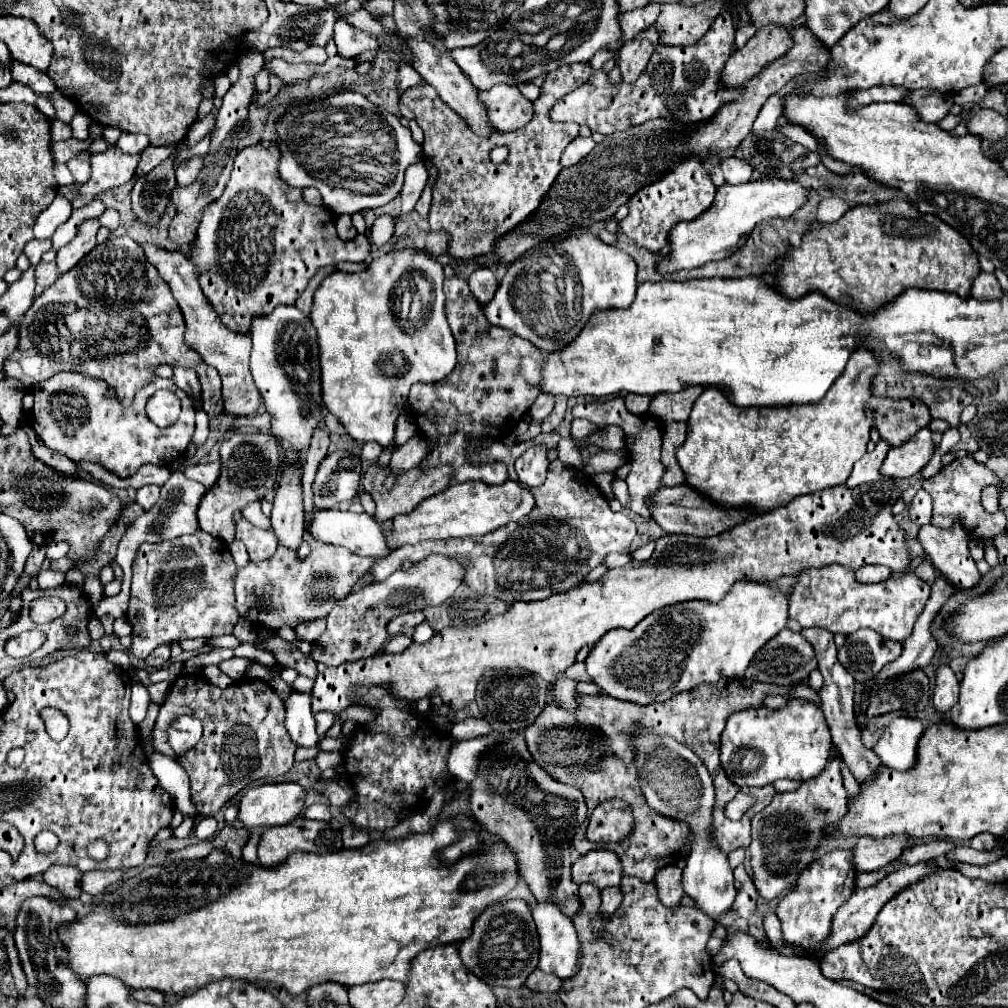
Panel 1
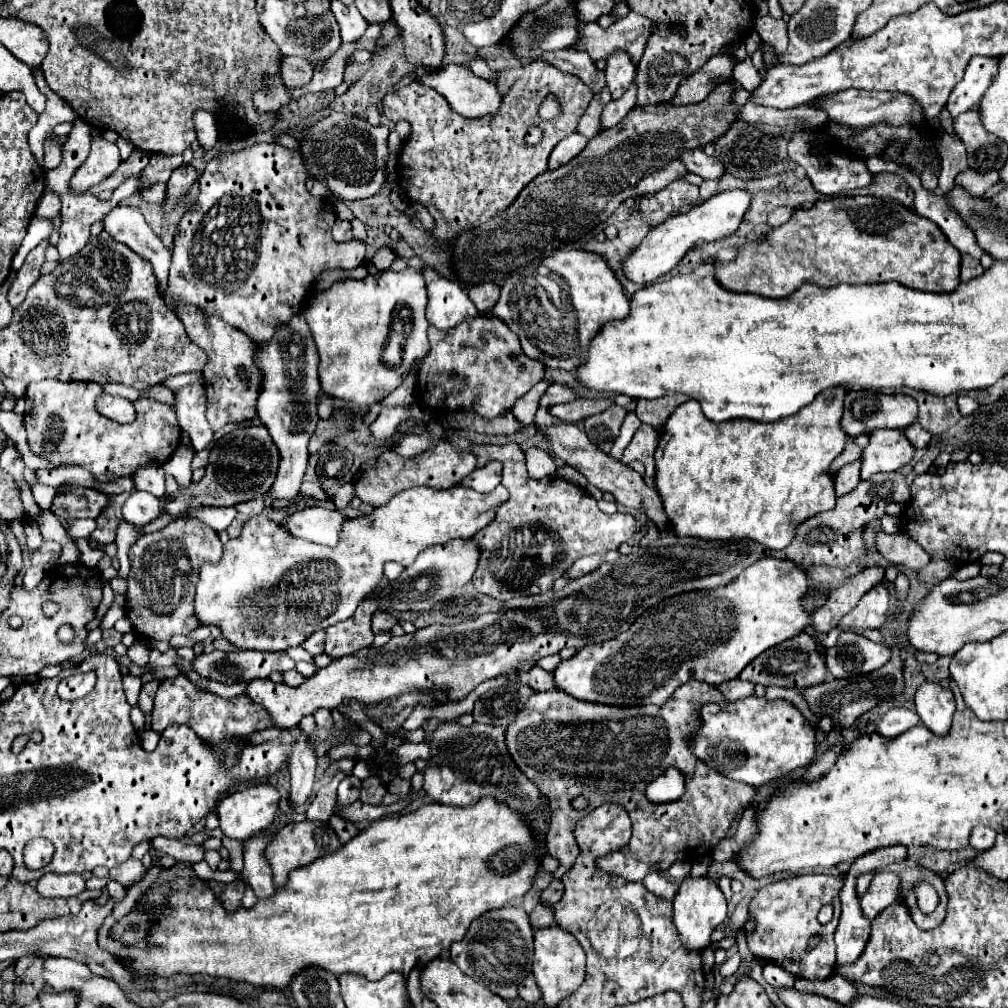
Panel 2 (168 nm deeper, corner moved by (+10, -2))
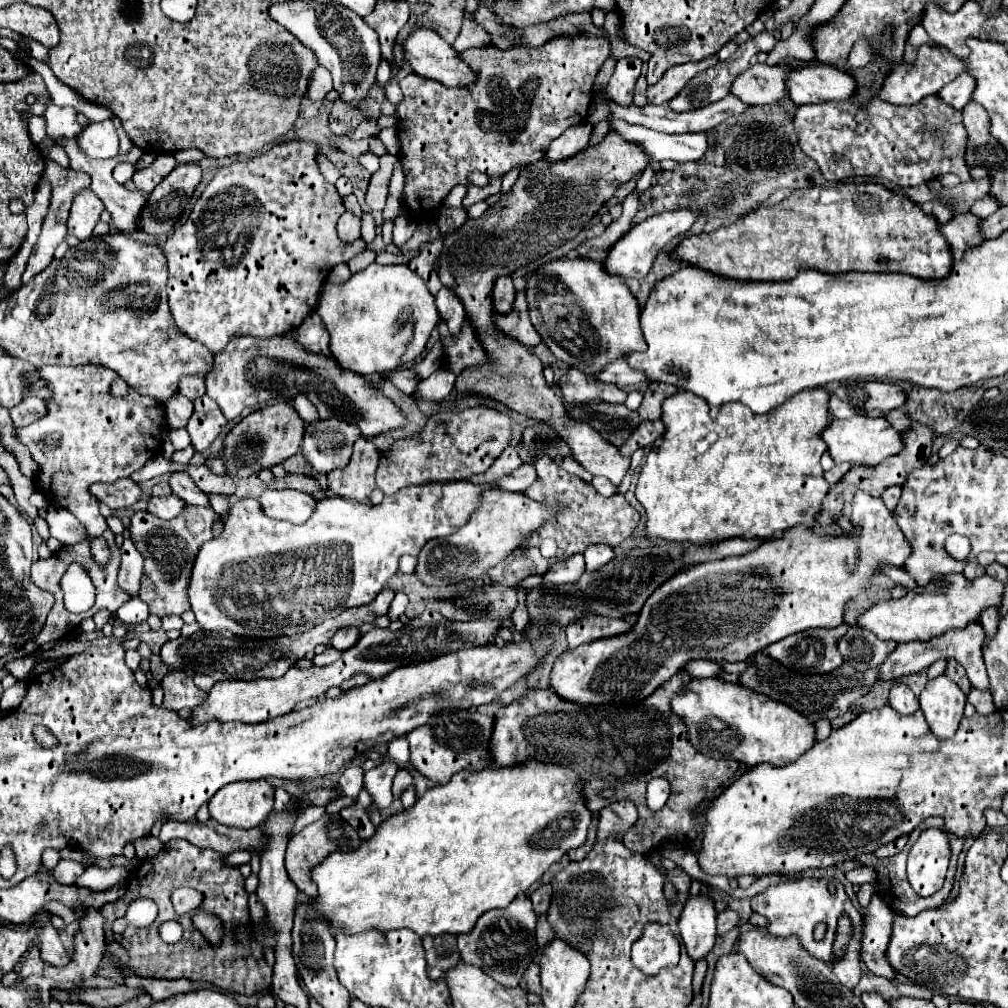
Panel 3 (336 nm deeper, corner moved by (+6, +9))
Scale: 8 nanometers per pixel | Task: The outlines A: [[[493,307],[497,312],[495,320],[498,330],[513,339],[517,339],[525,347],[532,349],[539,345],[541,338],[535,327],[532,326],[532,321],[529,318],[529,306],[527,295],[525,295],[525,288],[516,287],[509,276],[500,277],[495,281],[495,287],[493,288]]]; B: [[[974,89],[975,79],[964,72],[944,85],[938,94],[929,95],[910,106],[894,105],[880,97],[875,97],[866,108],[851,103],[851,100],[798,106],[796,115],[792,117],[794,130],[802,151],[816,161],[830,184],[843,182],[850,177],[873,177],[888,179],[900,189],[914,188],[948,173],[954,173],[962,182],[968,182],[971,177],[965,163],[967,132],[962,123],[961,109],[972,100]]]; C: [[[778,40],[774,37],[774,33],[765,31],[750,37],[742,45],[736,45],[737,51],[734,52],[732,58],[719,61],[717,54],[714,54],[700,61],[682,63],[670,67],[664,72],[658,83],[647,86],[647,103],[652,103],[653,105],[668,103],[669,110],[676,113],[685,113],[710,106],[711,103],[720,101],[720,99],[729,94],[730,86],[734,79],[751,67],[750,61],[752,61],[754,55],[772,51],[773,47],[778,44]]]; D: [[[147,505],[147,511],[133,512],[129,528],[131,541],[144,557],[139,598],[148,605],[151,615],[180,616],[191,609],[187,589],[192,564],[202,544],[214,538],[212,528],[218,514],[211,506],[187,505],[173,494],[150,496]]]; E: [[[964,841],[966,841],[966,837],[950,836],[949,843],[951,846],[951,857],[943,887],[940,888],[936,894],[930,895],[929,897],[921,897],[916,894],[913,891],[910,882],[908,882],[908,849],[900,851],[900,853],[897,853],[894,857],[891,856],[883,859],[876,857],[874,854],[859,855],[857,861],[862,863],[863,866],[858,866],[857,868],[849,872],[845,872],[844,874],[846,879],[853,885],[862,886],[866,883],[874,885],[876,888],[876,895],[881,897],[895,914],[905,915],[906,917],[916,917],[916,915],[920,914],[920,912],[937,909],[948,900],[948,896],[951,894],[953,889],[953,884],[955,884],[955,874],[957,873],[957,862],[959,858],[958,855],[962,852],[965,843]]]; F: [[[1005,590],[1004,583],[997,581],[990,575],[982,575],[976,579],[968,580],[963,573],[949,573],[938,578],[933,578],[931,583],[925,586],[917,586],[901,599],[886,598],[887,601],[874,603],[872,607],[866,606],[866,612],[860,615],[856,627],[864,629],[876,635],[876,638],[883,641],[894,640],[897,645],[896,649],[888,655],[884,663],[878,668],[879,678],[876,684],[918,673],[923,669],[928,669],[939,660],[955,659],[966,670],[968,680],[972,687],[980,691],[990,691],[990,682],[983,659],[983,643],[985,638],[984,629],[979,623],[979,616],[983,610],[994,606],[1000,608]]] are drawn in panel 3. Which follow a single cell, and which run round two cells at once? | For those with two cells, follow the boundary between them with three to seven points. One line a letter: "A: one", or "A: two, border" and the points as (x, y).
A: two, border (518, 287), (511, 310), (505, 314), (497, 314)
B: two, border (937, 94), (939, 98), (960, 111)
C: two, border (719, 61), (697, 73), (668, 103)
D: two, border (186, 504), (171, 519), (160, 518), (151, 512), (147, 512)
E: two, border (863, 866), (871, 866), (873, 868), (875, 872), (874, 885)
F: two, border (978, 622), (971, 621), (962, 629), (949, 629), (927, 640), (898, 643)

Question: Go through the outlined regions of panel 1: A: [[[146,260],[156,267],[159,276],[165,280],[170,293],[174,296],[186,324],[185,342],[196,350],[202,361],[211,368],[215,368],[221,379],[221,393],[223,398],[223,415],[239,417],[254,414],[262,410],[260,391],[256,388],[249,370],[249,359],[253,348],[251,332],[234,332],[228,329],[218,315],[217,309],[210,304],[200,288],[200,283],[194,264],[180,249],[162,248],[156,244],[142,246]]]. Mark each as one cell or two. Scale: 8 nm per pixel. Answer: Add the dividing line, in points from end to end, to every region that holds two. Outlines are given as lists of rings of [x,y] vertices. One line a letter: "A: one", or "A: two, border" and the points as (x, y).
A: one

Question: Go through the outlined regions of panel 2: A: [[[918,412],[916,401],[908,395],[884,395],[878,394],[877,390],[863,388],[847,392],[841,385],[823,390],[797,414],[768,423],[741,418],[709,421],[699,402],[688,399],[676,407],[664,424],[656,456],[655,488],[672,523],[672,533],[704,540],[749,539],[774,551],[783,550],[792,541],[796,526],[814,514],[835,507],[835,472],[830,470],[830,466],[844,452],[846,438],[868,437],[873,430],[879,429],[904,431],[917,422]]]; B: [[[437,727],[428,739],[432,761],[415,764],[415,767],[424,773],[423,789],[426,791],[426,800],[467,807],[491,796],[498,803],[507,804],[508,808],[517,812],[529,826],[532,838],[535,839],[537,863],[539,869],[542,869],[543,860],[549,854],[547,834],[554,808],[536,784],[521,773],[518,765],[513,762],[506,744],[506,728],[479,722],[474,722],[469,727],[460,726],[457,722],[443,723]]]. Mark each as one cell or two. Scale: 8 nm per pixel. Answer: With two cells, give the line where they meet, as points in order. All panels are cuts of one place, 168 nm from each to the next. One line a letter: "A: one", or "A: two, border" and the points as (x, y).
A: two, border (847, 392), (844, 395), (840, 425), (848, 436)
B: one

